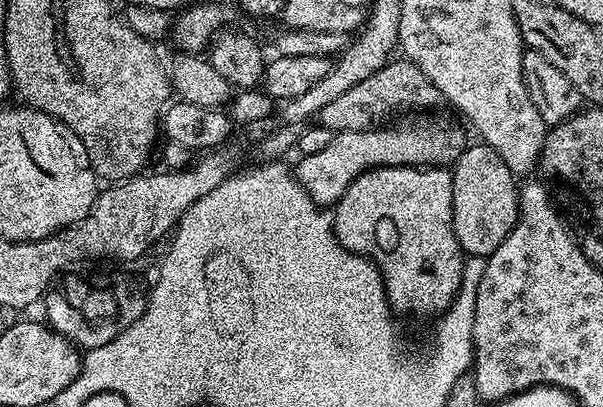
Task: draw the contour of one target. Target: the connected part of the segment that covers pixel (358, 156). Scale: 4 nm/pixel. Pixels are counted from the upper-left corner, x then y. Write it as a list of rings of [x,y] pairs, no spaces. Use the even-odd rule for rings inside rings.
[[[423,111],[418,115],[407,115],[399,119],[404,121],[396,120],[382,127],[334,134],[325,151],[298,158],[299,166],[294,166],[293,169],[295,180],[315,200],[316,205],[331,207],[341,199],[341,195],[345,195],[353,179],[370,169],[380,169],[386,165],[450,166],[463,154],[469,144],[469,138],[463,134],[463,129],[457,122],[450,121],[447,117],[431,116],[435,115]]]

